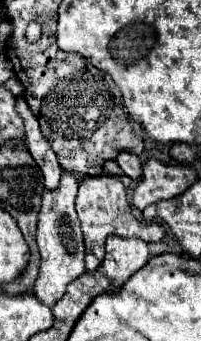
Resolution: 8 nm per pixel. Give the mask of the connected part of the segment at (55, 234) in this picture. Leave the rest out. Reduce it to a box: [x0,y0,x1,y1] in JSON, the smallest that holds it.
[34,171,86,307]

